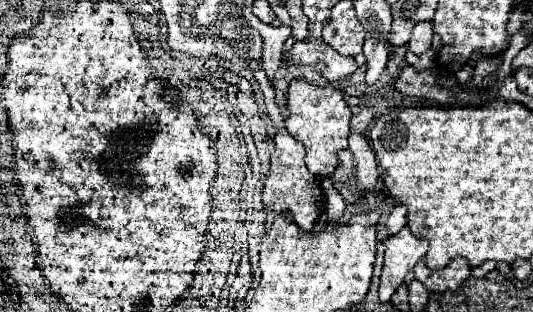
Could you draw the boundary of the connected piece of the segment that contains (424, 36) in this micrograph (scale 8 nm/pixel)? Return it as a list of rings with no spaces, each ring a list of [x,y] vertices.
[[[418,23],[412,31],[412,37],[408,41],[408,49],[416,55],[428,51],[432,47],[432,23]]]

